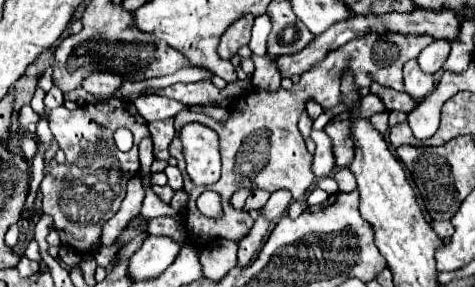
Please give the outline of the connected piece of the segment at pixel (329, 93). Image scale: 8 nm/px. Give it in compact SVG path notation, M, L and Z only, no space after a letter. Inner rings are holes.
M403 34L367 36L367 38L351 40L345 46L329 52L327 58L323 62L319 62L319 66L315 66L315 70L301 74L301 80L297 84L293 84L291 90L277 90L277 92L269 94L269 92L257 88L257 90L251 90L247 96L243 94L241 98L237 98L233 102L231 116L227 122L215 122L213 118L209 118L197 110L185 108L183 104L179 104L171 98L165 98L165 96L147 94L147 96L137 98L133 104L137 106L139 114L145 120L163 120L163 118L175 116L177 130L187 122L201 122L219 134L223 168L221 168L219 182L215 182L211 186L197 186L191 182L191 178L185 172L185 160L181 158L179 138L173 138L173 142L169 146L169 152L173 158L177 158L177 162L179 162L177 166L183 174L183 182L185 182L183 190L189 194L185 214L183 214L183 224L185 224L185 230L189 232L189 236L199 242L209 242L209 244L213 244L215 240L223 240L223 238L231 240L231 242L241 242L241 238L245 238L249 234L249 230L253 226L253 218L245 210L235 210L231 206L231 196L239 188L245 188L245 186L261 188L267 192L287 188L287 190L291 190L293 200L299 200L315 180L315 174L311 170L313 156L307 152L305 142L301 142L301 132L297 128L297 122L299 122L301 112L305 110L305 104L309 100L315 100L317 104L321 104L323 110L335 108L343 96L341 94L343 70L351 70L353 82L357 88L369 86L371 84L369 74L371 74L381 86L395 88L395 90L403 92L403 64L407 60L417 58L417 54L431 42L433 42L433 38L429 38L429 36L403 36ZM203 190L215 190L221 194L223 210L225 210L223 218L211 220L197 210L195 200Z

